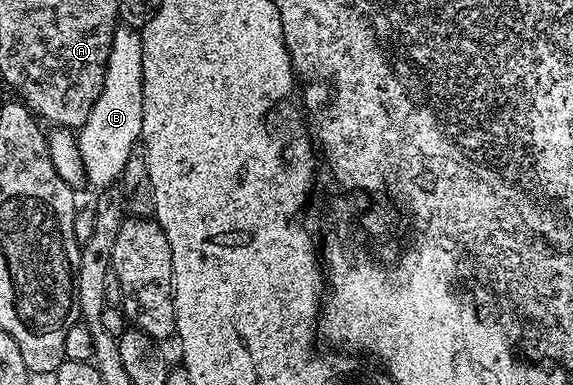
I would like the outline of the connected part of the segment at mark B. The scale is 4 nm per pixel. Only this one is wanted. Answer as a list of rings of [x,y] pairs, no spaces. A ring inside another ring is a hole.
[[[119,25],[112,33],[112,49],[108,53],[104,85],[88,121],[77,132],[80,157],[84,163],[86,183],[105,189],[117,184],[124,165],[135,154],[142,137],[142,36],[133,27]]]

